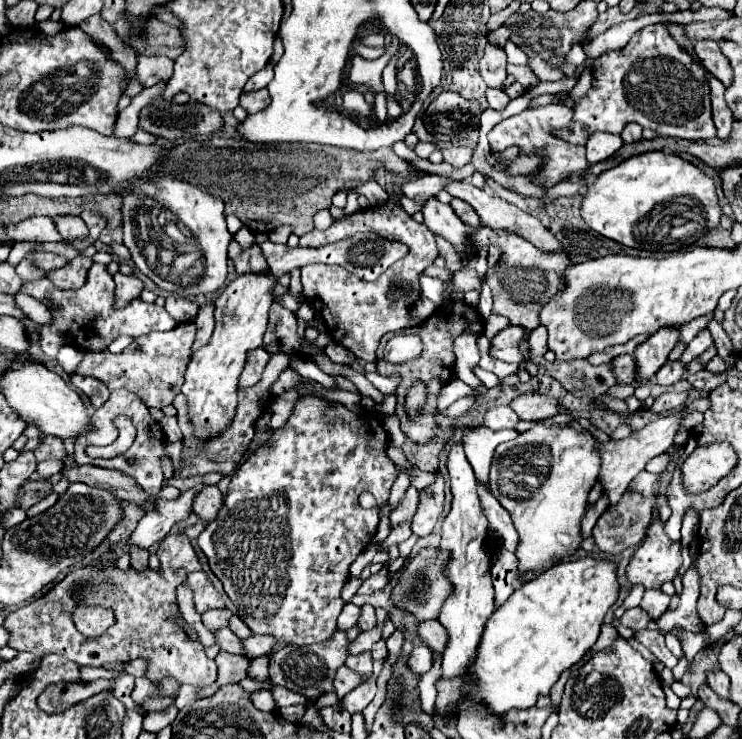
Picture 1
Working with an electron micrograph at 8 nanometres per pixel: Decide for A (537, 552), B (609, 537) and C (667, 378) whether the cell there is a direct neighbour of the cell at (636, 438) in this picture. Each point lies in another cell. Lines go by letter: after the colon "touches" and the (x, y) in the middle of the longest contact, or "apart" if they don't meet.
A: touches (601, 461)
B: touches (627, 487)
C: apart

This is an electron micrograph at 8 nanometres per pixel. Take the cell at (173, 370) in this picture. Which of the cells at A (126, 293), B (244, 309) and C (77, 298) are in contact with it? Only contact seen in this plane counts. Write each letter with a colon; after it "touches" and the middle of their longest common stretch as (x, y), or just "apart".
A: apart
B: touches (184, 375)
C: touches (157, 330)

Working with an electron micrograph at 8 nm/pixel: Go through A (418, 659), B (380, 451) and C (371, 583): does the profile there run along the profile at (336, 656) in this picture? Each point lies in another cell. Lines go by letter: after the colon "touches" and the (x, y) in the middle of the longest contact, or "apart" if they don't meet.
A: apart
B: touches (314, 643)
C: apart

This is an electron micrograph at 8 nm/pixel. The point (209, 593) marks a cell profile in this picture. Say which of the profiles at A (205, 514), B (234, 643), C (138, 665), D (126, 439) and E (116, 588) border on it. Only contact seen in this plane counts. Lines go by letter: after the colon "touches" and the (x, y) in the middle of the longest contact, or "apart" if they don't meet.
A: apart
B: apart
C: apart
D: apart
E: touches (192, 571)

